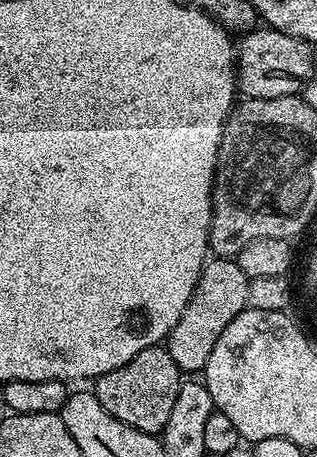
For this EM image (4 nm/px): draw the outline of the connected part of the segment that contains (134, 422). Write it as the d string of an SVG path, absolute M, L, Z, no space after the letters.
M157 345L142 349L142 353L126 361L126 365L99 375L94 381L94 393L98 401L102 401L102 409L118 421L137 427L142 433L159 436L174 409L181 382L182 373L178 365L174 365L174 357L170 357L167 346Z

